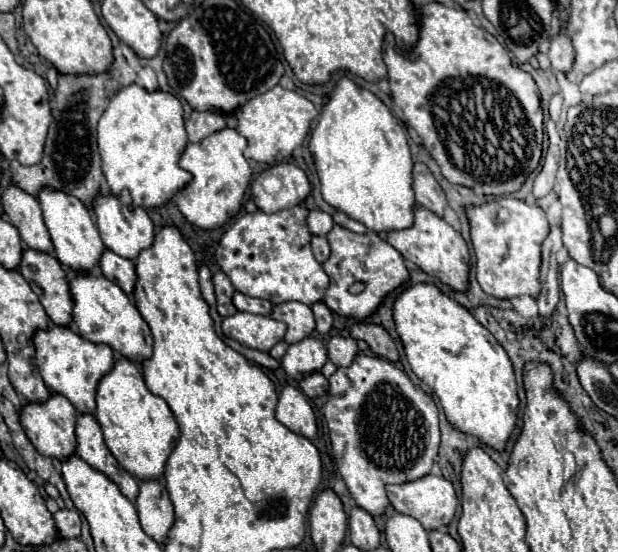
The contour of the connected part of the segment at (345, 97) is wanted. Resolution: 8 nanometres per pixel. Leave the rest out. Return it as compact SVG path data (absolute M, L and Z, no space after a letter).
M340 78L330 94L328 104L324 106L318 126L312 132L310 152L314 156L316 172L322 184L324 200L336 210L344 212L348 218L362 222L368 230L392 232L404 230L414 224L414 190L412 190L412 154L408 146L406 132L402 124L392 116L392 112L384 106L384 102L374 96L370 90L362 90L348 78Z

